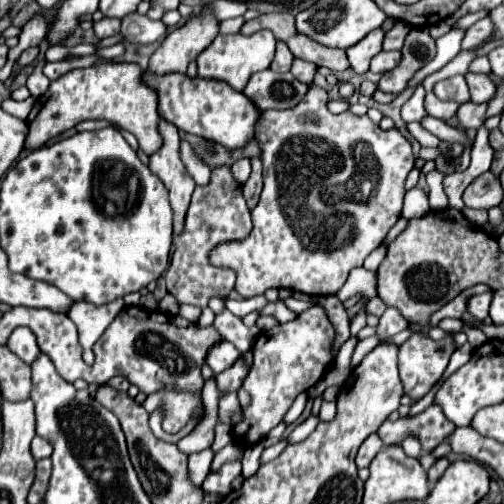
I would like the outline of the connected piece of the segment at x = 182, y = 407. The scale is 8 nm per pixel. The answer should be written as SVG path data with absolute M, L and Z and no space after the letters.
M164 391L164 395L160 393L148 395L142 405L150 413L156 411L158 407L164 409L162 427L166 433L176 433L188 423L194 411L204 411L200 395L178 391Z

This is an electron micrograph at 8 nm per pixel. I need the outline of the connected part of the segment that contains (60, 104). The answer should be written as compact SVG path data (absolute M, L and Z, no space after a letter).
M98 63L88 69L74 69L62 75L58 81L52 81L50 89L42 97L36 99L34 109L26 119L30 129L26 149L40 149L50 139L88 119L106 119L130 131L146 155L156 153L164 143L158 133L160 115L156 111L156 93L144 87L142 69L134 63Z

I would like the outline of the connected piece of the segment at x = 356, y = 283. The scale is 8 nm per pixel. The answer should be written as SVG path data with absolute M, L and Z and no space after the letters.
M358 267L354 271L350 271L346 283L342 285L342 289L336 293L336 297L340 301L346 301L348 297L362 293L362 297L376 297L376 273L366 271L364 267Z

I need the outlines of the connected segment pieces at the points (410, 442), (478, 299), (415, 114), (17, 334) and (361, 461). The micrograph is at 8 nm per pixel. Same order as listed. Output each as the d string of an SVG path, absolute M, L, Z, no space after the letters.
M408 435L408 437L404 439L402 447L404 447L404 453L410 455L410 457L420 457L420 453L422 453L420 441L418 441L418 437L414 437L414 435Z
M494 289L482 293L482 295L474 295L470 299L470 305L468 305L468 311L478 317L478 319L486 319L488 317L488 307L490 307L490 301L494 297Z
M418 85L416 87L416 91L412 93L412 97L402 105L402 119L406 121L406 123L410 123L410 121L420 121L420 119L424 119L428 113L426 113L426 109L424 109L424 99L425 99L426 91L422 85Z
M18 327L12 331L12 335L8 339L8 349L12 353L16 353L28 365L32 365L40 353L36 339L34 339L34 333L28 327Z
M372 433L372 435L360 445L360 451L358 451L358 455L356 455L356 465L358 465L358 469L368 467L368 465L372 463L372 459L376 457L376 453L378 453L382 447L384 447L382 439L378 439L378 435Z

